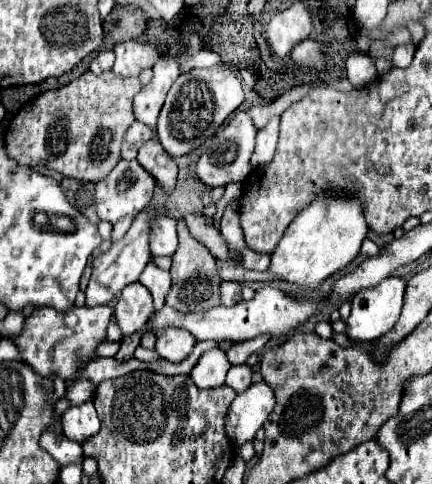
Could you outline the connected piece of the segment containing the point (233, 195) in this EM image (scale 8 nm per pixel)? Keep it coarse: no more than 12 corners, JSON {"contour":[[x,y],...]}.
{"contour":[[242,184],[226,186],[213,216],[219,222],[226,206],[242,195]]}

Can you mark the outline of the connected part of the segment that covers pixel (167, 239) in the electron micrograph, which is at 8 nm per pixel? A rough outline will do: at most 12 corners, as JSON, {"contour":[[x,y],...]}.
{"contour":[[176,219],[152,223],[152,255],[174,255],[178,247]]}

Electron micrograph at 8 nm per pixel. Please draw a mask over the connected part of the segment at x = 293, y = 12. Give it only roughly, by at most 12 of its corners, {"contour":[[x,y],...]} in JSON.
{"contour":[[304,1],[264,23],[268,49],[280,59],[308,39],[312,15]]}

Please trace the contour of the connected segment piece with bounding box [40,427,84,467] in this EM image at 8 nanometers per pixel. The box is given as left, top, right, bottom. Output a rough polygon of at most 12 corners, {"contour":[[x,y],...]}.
{"contour":[[52,427],[42,445],[62,467],[84,461],[80,443]]}

